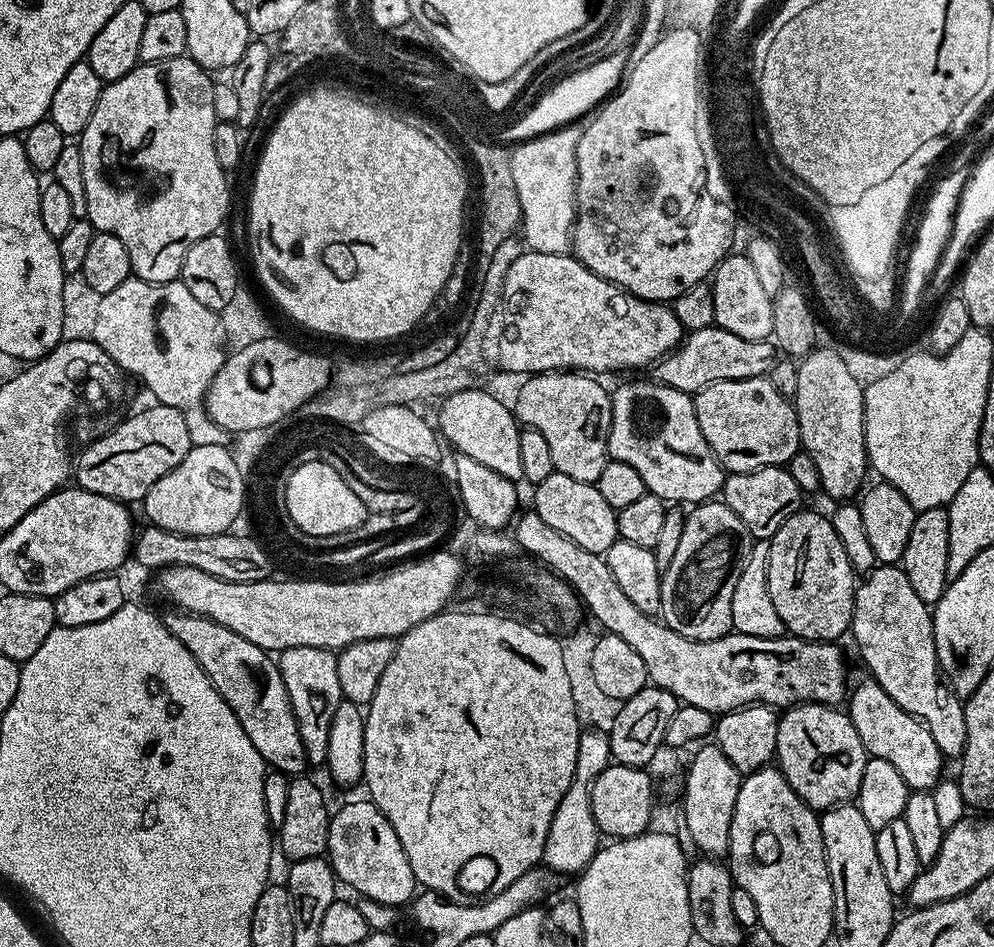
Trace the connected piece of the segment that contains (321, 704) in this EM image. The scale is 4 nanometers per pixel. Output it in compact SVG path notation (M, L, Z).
M298 646L279 653L278 663L282 682L286 682L286 694L290 694L290 706L298 722L298 734L308 755L309 765L324 764L326 742L330 742L330 722L334 722L334 710L344 699L338 682L337 653L326 648Z

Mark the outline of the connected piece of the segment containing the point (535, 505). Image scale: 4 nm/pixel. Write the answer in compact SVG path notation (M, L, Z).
M557 471L550 474L550 478L546 478L546 482L535 485L533 492L536 493L532 496L531 507L538 514L538 518L542 518L542 522L549 524L552 529L558 530L558 534L566 534L566 538L570 538L570 542L578 542L578 546L583 546L585 550L590 550L599 556L603 556L610 550L610 546L614 546L614 542L618 539L617 509L612 508L610 502L606 502L606 498L602 498L602 494L598 494L595 484L578 482L578 478L570 478L570 474L562 474Z

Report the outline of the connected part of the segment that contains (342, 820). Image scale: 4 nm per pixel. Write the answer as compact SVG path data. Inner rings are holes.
M363 799L352 800L331 813L327 859L337 881L354 886L361 896L379 904L407 905L418 888L416 875L402 850L398 834L394 834L394 826L390 826L388 819L376 809L371 799Z

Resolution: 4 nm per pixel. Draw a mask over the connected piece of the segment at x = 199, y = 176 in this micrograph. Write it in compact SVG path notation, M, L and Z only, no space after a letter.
M187 55L170 58L166 62L139 63L134 70L130 70L130 74L105 83L98 98L98 106L94 106L94 114L90 114L90 122L78 137L82 154L82 182L86 182L86 206L88 207L86 218L92 223L96 232L114 234L114 238L119 238L122 246L126 246L126 254L130 254L130 266L135 279L155 284L179 280L190 246L194 246L194 242L202 238L213 235L228 212L229 177L224 168L218 166L218 154L214 154L214 130L218 121L214 114L214 80L208 76L211 75Z

